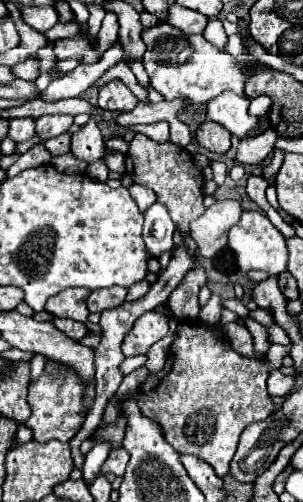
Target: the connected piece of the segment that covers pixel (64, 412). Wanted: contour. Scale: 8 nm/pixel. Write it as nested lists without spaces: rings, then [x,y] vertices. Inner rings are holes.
[[[69,370],[65,378],[45,378],[43,372],[35,382],[31,382],[29,396],[27,396],[27,402],[31,406],[31,416],[27,418],[25,426],[33,432],[33,440],[69,442],[85,422],[85,418],[81,418],[81,398],[85,396],[83,392],[85,386],[81,386],[81,378],[77,378],[73,370]]]

